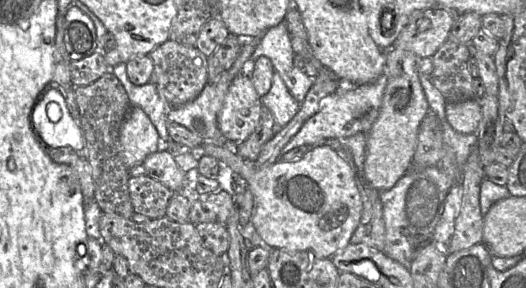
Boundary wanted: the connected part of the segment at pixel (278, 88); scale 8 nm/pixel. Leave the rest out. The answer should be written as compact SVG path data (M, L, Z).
M274 71L271 88L261 98L262 105L267 107L278 127L284 127L297 114L299 103L289 92L280 75Z

